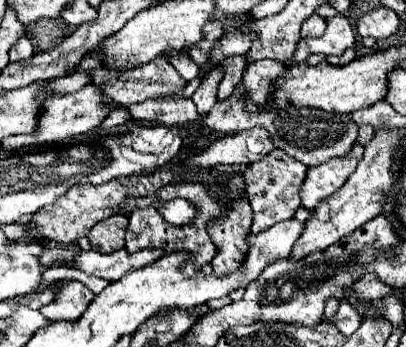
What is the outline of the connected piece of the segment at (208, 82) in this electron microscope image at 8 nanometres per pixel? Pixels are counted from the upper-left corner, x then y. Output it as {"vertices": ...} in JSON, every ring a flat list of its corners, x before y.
{"vertices":[[223,66,211,70,211,72,203,78,203,82,201,82,201,86,197,88,197,92,193,94,191,100,195,102,195,106,197,106,197,110,199,110,201,114,207,114,207,112,211,110,211,106,217,104,217,88,219,88,219,82,221,82,221,80,223,80]]}

